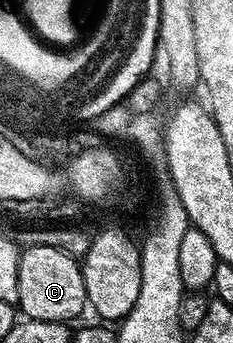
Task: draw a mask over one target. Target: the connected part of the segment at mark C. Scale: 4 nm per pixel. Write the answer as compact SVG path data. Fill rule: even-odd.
M27 246L18 255L17 309L26 318L69 323L83 309L87 309L86 289L81 265L60 248Z

